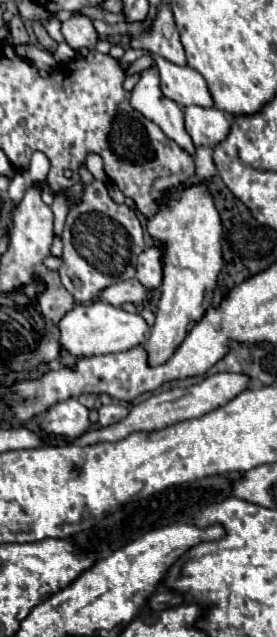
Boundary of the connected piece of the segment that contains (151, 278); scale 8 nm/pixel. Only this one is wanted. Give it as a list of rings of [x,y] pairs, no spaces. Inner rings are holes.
[[[154,245],[146,249],[138,257],[138,281],[146,285],[146,289],[158,289],[162,283],[162,265],[160,265],[160,249]]]

